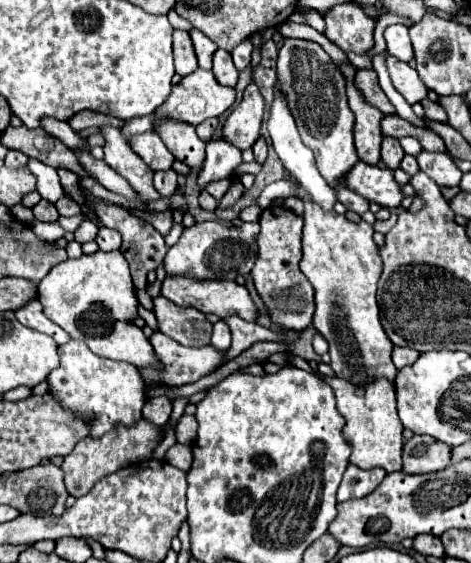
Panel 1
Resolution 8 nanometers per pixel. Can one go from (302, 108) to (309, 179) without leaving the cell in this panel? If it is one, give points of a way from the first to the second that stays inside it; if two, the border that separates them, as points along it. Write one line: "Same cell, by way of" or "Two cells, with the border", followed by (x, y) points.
Two cells, with the border (285, 99), (286, 105), (289, 106), (290, 111), (293, 113), (301, 140), (314, 152), (318, 171), (328, 184)

